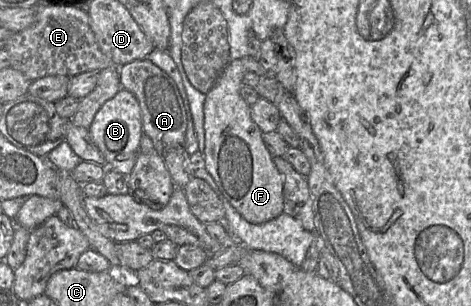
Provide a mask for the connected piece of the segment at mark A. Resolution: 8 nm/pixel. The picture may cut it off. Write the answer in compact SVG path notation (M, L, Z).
M134 60L117 67L121 87L137 98L142 115L143 133L148 135L157 152L184 147L187 118L183 99L174 80L150 60Z

